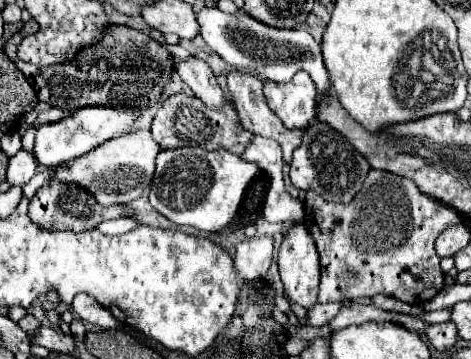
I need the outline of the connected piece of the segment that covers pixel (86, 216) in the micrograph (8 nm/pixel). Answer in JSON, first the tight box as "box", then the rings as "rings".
{"box":[28,181,134,231],"rings":[[[48,181],[48,185],[44,185],[44,189],[38,189],[36,195],[30,199],[30,207],[28,207],[28,215],[30,219],[48,231],[88,231],[88,229],[96,229],[102,221],[108,219],[120,219],[120,217],[128,217],[128,213],[134,215],[134,211],[128,205],[112,205],[112,207],[104,207],[100,205],[90,193],[88,189],[76,189],[76,185],[60,185],[60,181]]]}

